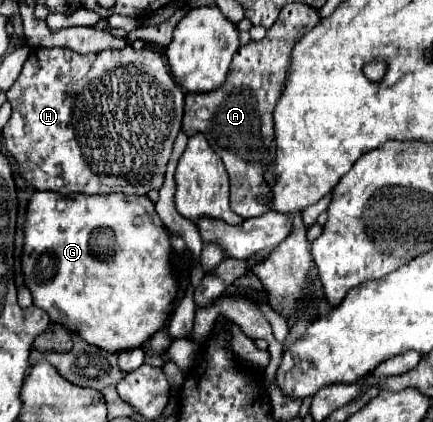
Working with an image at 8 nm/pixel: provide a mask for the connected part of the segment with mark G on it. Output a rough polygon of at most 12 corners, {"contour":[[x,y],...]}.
{"contour":[[148,195],[28,203],[34,305],[140,347],[178,297]]}

